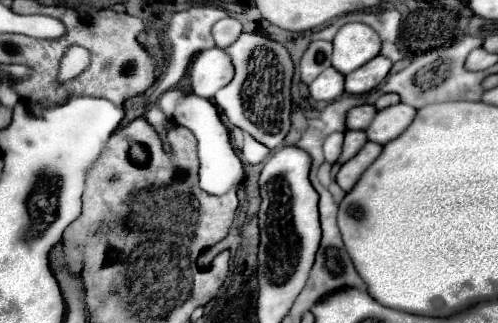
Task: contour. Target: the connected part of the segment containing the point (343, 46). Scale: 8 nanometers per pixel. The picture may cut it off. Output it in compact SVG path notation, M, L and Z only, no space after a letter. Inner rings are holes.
M346 23L332 39L332 45L334 45L332 65L342 75L346 75L374 59L380 53L382 39L370 25Z

